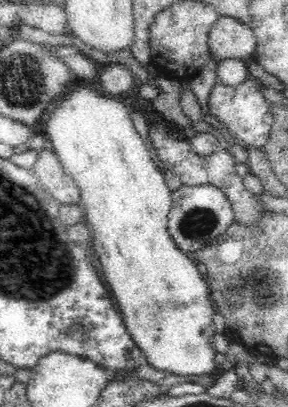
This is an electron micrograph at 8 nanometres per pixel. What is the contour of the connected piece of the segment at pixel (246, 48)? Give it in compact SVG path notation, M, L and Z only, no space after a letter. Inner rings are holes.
M220 16L208 36L210 58L216 64L230 58L248 64L250 60L256 58L256 48L258 48L258 40L254 36L252 26L246 26L236 18Z

